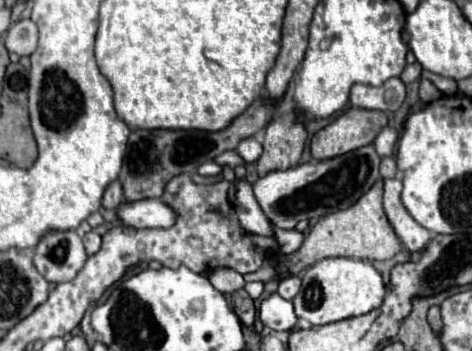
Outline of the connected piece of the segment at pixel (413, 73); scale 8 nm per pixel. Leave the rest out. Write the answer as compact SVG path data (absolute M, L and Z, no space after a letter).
M416 62L416 64L404 68L404 72L400 74L400 80L402 80L404 84L410 84L410 82L414 82L414 80L420 78L420 72L422 72L422 66L418 66L418 62Z

